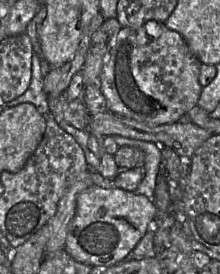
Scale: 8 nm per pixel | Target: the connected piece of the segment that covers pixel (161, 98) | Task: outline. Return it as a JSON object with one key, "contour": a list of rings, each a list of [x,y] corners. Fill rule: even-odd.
{"contour":[[[149,20],[138,29],[122,27],[104,61],[100,75],[101,91],[108,110],[150,126],[176,123],[198,104],[202,86],[199,83],[200,61],[190,51],[183,37],[164,23]]]}

